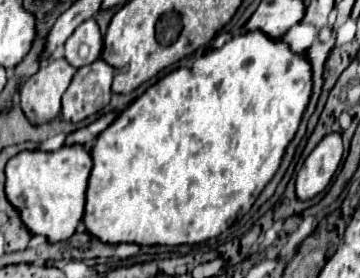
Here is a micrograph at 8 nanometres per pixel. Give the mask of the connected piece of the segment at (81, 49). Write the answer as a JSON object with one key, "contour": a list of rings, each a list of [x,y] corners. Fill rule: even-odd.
{"contour":[[[86,19],[66,41],[66,61],[72,67],[94,63],[102,51],[102,35],[94,19]]]}

